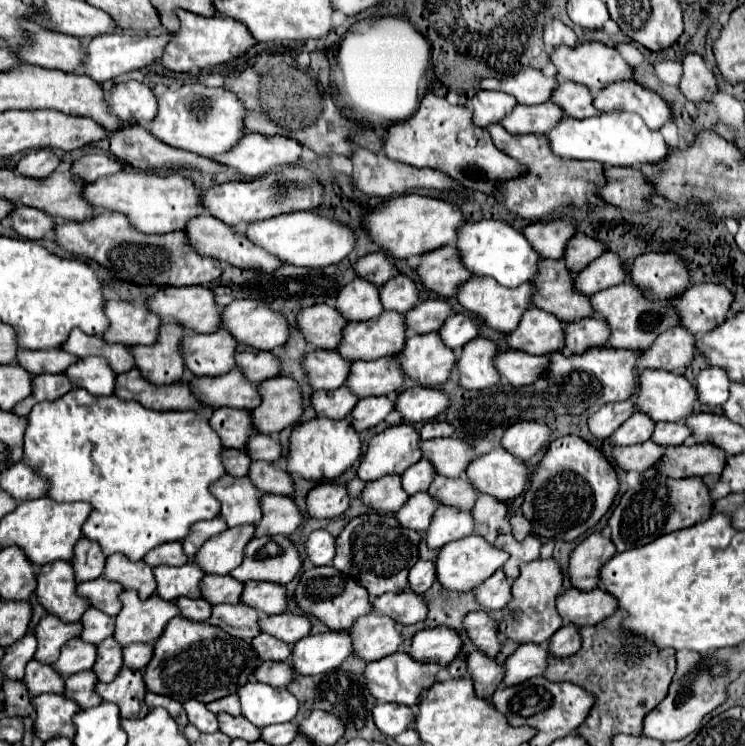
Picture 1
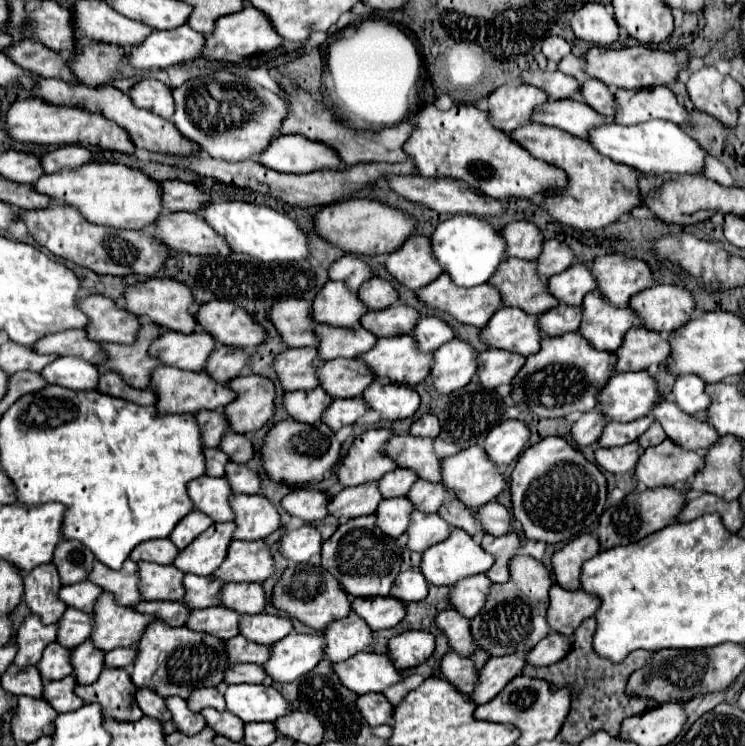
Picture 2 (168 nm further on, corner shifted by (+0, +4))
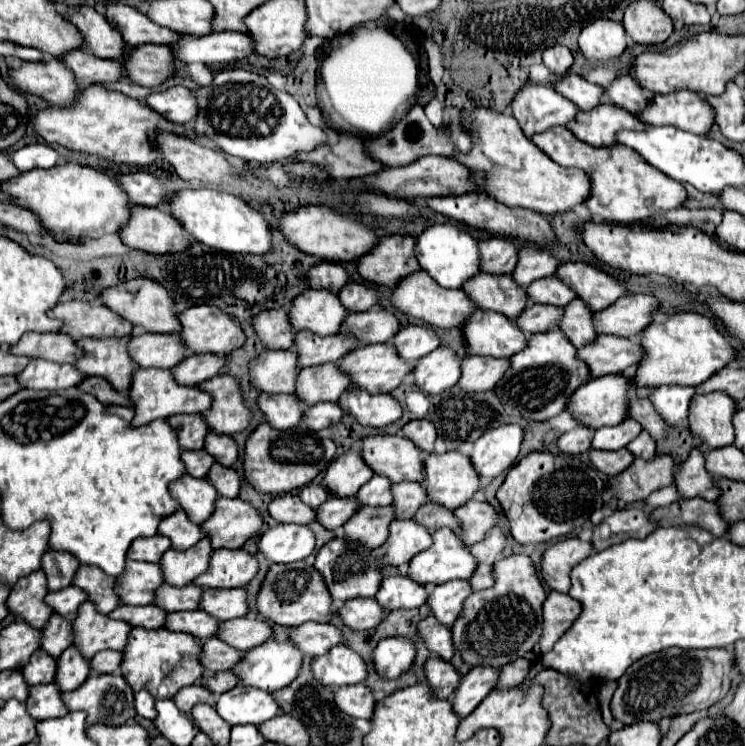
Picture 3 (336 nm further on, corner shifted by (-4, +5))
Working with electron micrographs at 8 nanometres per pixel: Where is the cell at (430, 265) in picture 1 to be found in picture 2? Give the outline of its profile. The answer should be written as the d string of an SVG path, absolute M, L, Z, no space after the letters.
M421 234L411 236L399 250L391 252L385 266L411 290L419 290L443 274L443 268L431 250L431 238Z

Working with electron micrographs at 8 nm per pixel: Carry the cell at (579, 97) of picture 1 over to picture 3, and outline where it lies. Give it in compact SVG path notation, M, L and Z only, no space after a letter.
M623 75L619 77L615 83L611 83L607 87L607 95L605 95L611 103L631 111L631 113L639 113L643 111L643 107L647 107L649 97L643 91L643 87L639 85L639 81L635 81L635 77L631 75Z

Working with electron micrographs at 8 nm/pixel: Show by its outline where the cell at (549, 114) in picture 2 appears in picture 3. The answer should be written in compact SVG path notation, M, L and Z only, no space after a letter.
M601 103L591 111L579 111L575 123L571 123L571 133L595 147L607 147L617 143L617 133L623 129L643 131L647 125L629 111L615 107L613 103Z

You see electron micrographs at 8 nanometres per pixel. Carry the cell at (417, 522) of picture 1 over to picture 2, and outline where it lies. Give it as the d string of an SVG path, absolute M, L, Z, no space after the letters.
M407 496L383 500L383 504L379 504L379 512L375 512L379 528L383 528L387 536L401 536L409 528L413 510L415 506L411 500L407 500Z

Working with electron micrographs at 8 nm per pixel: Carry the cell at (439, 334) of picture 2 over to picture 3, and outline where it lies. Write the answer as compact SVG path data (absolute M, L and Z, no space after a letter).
M407 325L395 333L391 343L401 359L405 359L407 363L415 363L415 359L439 347L439 337L425 325Z

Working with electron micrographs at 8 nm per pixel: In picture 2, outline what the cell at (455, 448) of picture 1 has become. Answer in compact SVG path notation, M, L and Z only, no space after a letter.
M411 434L393 436L387 448L397 466L419 472L419 478L423 480L441 482L443 458L435 452L431 438L415 438Z

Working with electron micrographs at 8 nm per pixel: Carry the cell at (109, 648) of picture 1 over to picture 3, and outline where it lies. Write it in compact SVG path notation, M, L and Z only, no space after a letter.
M69 647L65 649L59 657L57 657L57 673L55 673L55 685L59 687L59 691L71 691L77 689L79 685L85 683L85 679L89 677L89 661L83 659L77 651L77 647Z

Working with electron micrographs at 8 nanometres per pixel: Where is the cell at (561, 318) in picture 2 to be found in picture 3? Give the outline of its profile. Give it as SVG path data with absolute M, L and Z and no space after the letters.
M529 305L521 315L515 319L517 327L521 331L529 333L543 333L557 325L557 321L563 317L563 307L551 307L551 305Z

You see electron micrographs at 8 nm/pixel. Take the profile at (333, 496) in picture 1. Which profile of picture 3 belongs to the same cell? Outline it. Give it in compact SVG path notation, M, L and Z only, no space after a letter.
M287 493L287 495L279 495L273 497L273 501L267 507L269 515L277 521L277 523L299 523L299 525L307 525L315 519L315 511L311 507L307 507L297 493Z

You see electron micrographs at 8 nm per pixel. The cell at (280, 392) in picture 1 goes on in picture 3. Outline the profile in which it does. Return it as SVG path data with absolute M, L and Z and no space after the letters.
M215 375L215 379L207 379L197 387L207 391L213 399L211 409L203 415L209 431L233 435L249 425L251 413L243 405L241 385L237 379L229 375Z

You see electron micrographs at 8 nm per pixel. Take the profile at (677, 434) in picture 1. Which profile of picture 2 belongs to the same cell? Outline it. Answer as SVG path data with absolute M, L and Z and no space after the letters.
M653 422L651 428L649 428L645 434L639 436L637 442L641 444L641 448L649 448L649 446L657 446L657 444L661 444L665 438L667 438L667 434L663 432L661 424L659 424L659 422Z

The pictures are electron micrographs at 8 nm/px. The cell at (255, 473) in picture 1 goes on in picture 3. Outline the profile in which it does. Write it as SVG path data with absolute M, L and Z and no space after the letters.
M219 463L211 465L209 473L207 473L207 481L219 491L219 495L223 497L237 497L239 495L239 475L229 469L229 467L223 467Z

